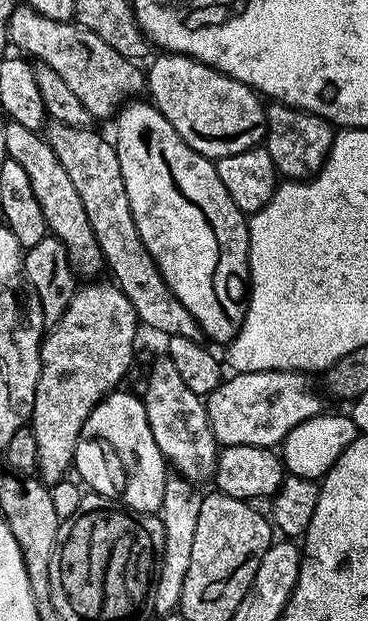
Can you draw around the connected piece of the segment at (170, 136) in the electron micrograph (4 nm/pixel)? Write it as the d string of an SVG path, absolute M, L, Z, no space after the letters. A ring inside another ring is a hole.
M135 99L124 104L118 110L113 121L115 124L113 144L117 151L117 163L121 163L121 179L125 179L125 195L129 195L129 211L133 211L133 223L137 223L137 235L141 235L141 243L145 243L149 255L157 263L169 291L173 291L173 295L177 295L177 299L181 299L181 303L185 303L185 311L189 311L189 315L193 315L193 319L197 319L197 323L203 328L203 337L207 339L212 337L215 341L229 343L241 331L241 323L245 323L245 315L247 314L251 275L248 214L242 213L237 207L237 203L233 203L229 191L225 191L225 183L221 183L221 175L217 175L215 170L215 161L210 157L202 157L197 151L193 151L193 147L189 147L189 143L185 143L185 139L181 139L181 135L177 135L173 123L169 123L169 119L165 119L165 115L161 115L161 111L156 109L154 104L142 105L141 102L142 100Z

